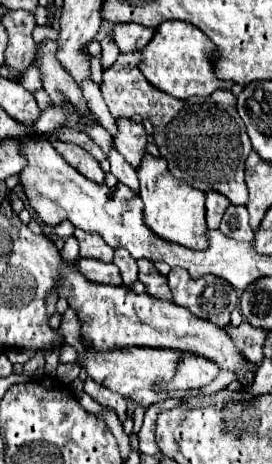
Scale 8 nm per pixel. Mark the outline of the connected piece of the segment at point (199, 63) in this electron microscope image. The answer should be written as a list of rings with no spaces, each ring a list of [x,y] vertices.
[[[168,20],[156,28],[154,38],[142,50],[140,70],[152,86],[172,94],[174,98],[186,100],[190,96],[208,96],[218,88],[224,88],[224,90],[232,88],[230,80],[216,78],[214,66],[212,66],[214,52],[216,52],[216,46],[196,26],[186,24],[182,20]]]

